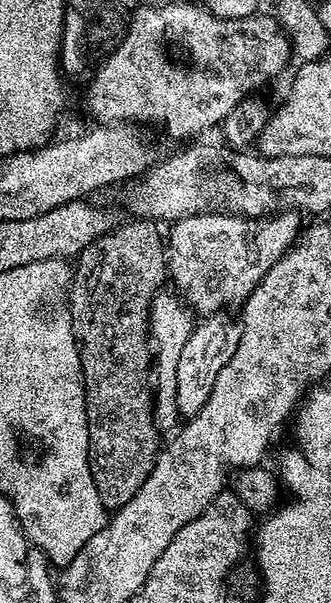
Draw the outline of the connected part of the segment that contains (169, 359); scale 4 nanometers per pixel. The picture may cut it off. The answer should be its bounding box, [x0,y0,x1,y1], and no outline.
[149,292,195,430]

